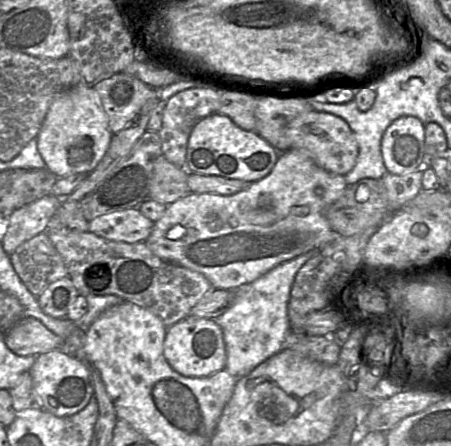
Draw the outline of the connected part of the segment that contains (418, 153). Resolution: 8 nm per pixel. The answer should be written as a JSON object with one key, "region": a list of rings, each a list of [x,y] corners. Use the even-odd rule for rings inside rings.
{"region":[[[402,116],[386,129],[381,153],[387,172],[402,175],[426,165],[425,124],[414,116]]]}

